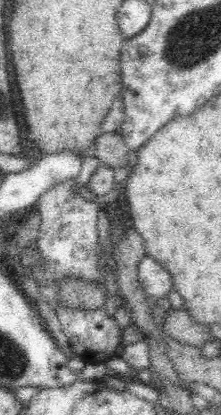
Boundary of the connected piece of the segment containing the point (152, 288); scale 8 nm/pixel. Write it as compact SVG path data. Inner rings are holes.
M145 256L138 267L138 277L143 291L148 297L158 301L173 291L173 280L170 273L152 257Z

